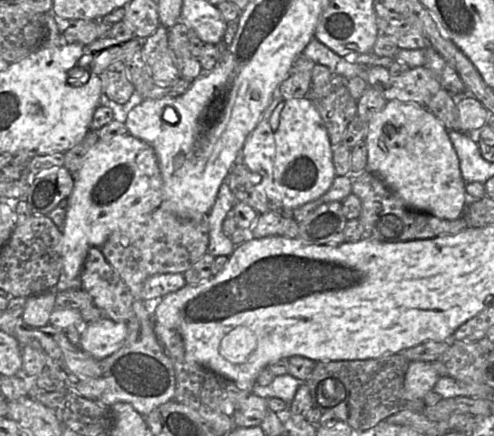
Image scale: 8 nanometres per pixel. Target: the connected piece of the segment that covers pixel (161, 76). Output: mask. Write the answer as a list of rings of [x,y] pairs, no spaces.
[[[160,25],[141,43],[142,53],[151,79],[156,83],[172,83],[181,78],[175,56],[168,45],[168,29]]]

